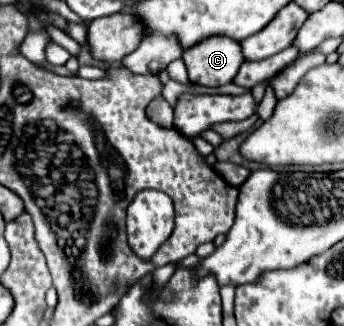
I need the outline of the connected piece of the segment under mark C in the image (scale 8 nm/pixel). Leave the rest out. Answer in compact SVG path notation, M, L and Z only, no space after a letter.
M211 36L211 40L203 40L203 44L195 44L183 52L183 60L189 72L189 80L203 86L223 86L233 82L239 72L239 66L245 62L241 44L227 36Z

